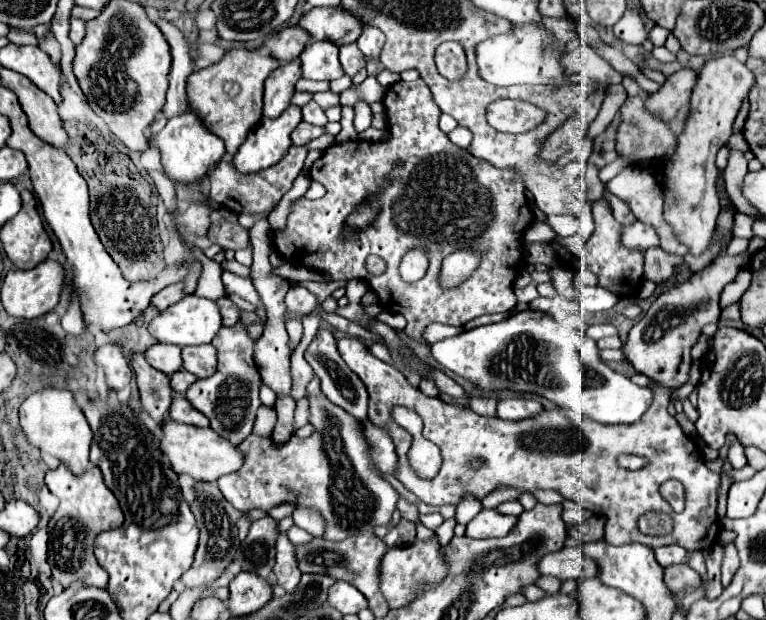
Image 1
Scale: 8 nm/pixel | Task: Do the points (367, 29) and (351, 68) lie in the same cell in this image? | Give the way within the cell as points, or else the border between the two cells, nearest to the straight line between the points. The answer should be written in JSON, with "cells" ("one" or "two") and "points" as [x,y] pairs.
{"cells":"two","points":[[356,42],[357,46],[360,48],[361,54],[364,54],[364,57],[367,58],[367,60]]}

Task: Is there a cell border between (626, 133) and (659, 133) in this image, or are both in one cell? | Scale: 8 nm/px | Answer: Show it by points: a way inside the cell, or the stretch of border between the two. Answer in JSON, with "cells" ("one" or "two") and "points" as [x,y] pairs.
{"cells":"one","points":[[641,139]]}

